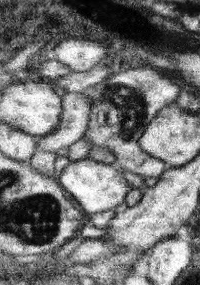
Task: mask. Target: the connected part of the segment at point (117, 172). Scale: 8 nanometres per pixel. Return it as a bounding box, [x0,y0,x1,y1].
[57,157,132,214]

